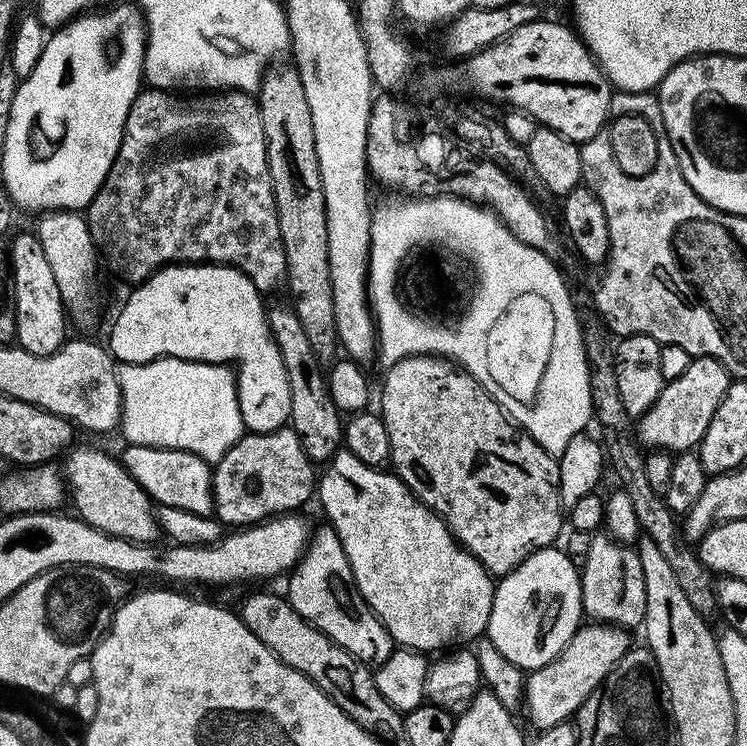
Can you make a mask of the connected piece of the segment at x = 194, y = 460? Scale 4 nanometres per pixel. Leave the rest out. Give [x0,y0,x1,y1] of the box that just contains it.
[122,444,213,515]

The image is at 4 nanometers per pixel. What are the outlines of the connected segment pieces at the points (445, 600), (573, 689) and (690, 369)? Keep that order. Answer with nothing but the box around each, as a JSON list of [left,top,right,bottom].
[[318,450,494,654],[523,622,630,730],[638,356,730,454]]

